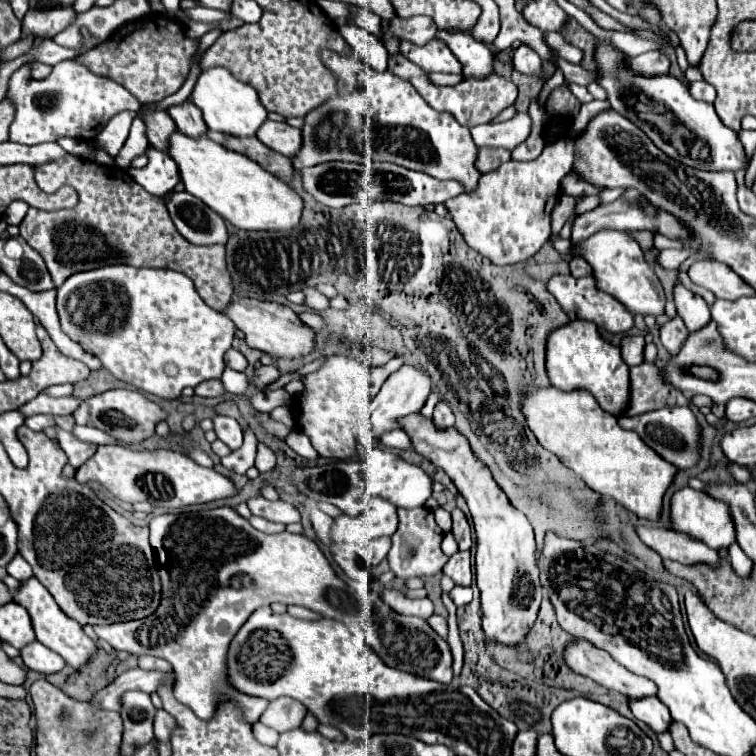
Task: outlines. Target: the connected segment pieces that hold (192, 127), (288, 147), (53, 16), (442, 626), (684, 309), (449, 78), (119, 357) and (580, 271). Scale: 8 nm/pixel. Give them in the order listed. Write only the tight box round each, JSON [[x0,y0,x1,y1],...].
[[167,99,207,137],[257,121,303,157],[21,7,75,39],[427,615,447,641],[673,283,711,331],[429,73,461,85],[57,265,235,399],[569,259,591,277]]

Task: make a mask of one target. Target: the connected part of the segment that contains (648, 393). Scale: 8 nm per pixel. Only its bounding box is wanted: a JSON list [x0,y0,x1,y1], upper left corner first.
[625,363,689,417]

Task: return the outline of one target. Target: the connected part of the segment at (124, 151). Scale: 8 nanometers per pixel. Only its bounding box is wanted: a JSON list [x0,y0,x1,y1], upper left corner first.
[115,117,149,171]

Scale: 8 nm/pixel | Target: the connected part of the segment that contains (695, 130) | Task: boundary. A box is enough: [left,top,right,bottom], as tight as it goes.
[595,39,745,171]

